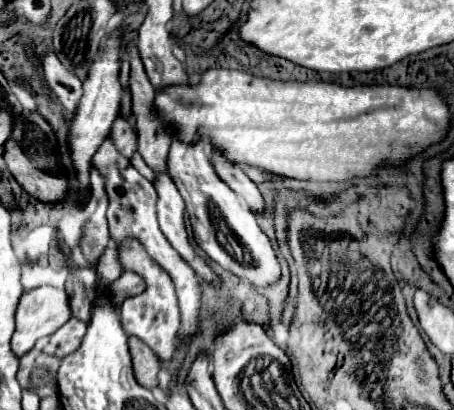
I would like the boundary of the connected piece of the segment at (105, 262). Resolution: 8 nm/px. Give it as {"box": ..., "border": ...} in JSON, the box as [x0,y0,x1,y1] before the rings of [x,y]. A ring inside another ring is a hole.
{"box":[98,245,122,283],"border":[[[110,245],[98,263],[98,275],[110,283],[110,281],[116,281],[120,277],[120,273],[122,273],[122,269],[120,269],[120,263],[116,257],[116,249]]]}

